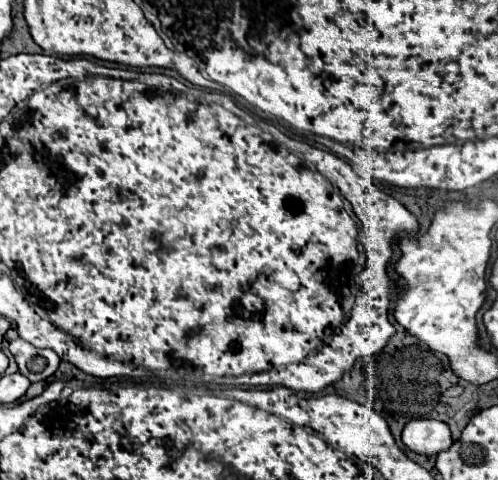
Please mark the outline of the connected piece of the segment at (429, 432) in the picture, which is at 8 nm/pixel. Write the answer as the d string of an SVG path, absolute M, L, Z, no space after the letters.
M412 420L402 430L402 442L416 454L436 456L450 448L452 434L450 428L440 420Z

